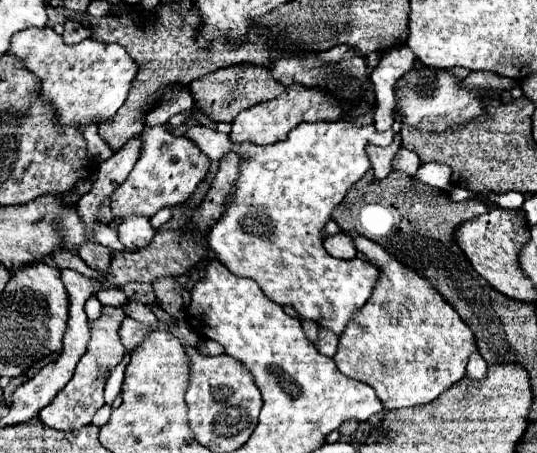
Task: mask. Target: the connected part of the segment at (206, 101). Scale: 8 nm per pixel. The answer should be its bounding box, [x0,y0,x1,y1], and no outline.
[189,63,285,123]

